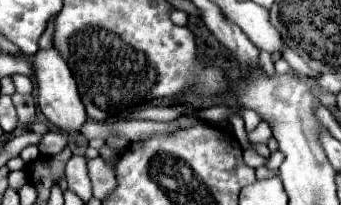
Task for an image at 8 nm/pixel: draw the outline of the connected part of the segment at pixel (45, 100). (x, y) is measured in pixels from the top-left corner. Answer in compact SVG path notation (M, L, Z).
M56 48L36 52L36 56L34 56L34 80L38 84L38 106L40 106L42 114L48 118L48 122L52 126L56 126L58 130L76 138L88 116L86 116L84 104L80 102L76 82L68 70L68 64L60 58L60 54L56 54Z

